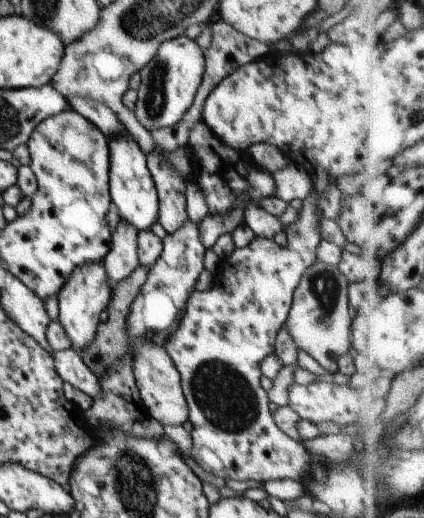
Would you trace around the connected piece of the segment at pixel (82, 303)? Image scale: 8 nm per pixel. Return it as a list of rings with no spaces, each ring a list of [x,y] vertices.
[[[90,261],[87,265],[80,265],[73,270],[71,277],[57,294],[59,299],[59,317],[66,334],[73,342],[73,349],[83,352],[86,343],[89,343],[96,334],[100,324],[100,312],[106,310],[112,298],[113,288],[110,277],[107,275],[103,262]]]

